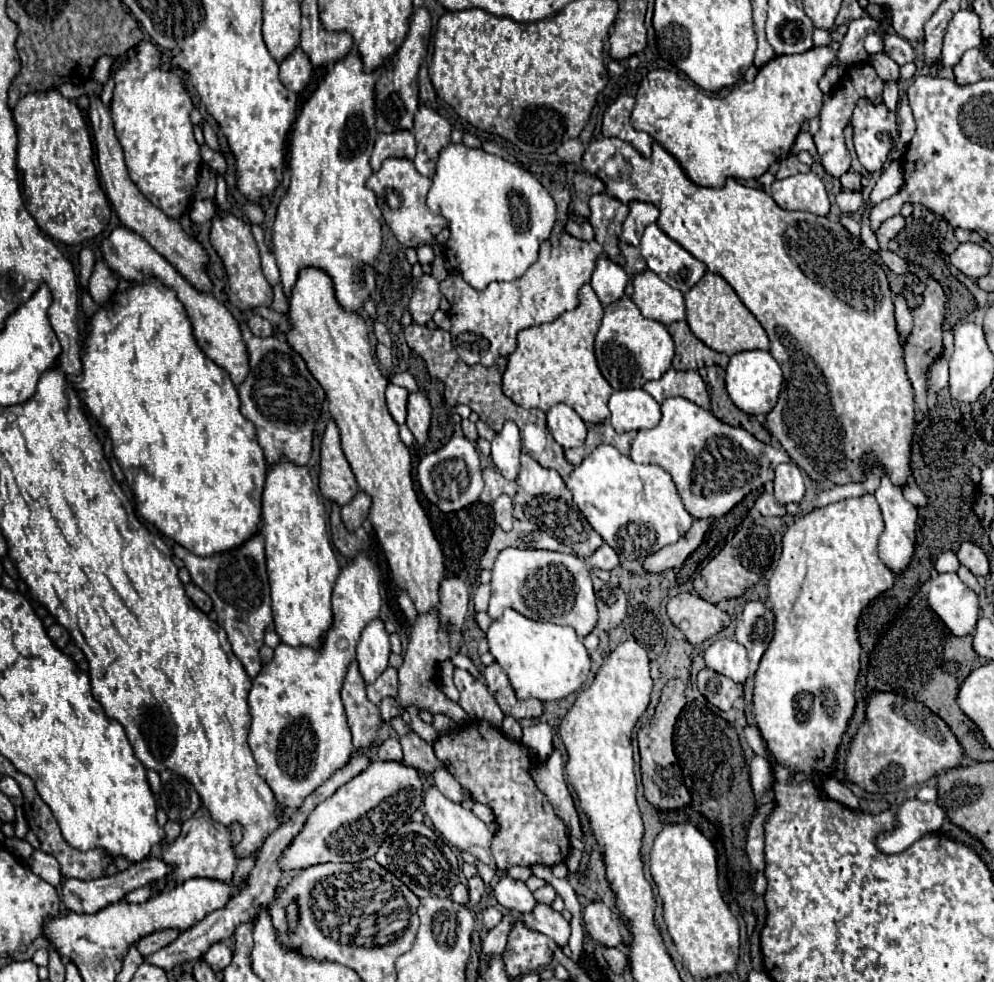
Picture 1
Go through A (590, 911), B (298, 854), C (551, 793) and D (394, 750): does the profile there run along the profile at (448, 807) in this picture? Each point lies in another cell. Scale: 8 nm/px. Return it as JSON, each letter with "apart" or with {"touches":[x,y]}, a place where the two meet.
{"A":"apart","B":{"touches":[423,796]},"C":"apart","D":"apart"}

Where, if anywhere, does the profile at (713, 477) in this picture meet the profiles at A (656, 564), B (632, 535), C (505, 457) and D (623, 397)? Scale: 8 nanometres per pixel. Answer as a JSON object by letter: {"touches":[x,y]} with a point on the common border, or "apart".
{"A":{"touches":[702,518]},"B":{"touches":[670,478]},"C":"apart","D":{"touches":[655,424]}}

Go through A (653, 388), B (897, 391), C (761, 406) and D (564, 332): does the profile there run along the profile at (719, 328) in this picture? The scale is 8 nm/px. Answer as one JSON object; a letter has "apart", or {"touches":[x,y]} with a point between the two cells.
{"A":"apart","B":{"touches":[744,304]},"C":{"touches":[749,349]},"D":"apart"}

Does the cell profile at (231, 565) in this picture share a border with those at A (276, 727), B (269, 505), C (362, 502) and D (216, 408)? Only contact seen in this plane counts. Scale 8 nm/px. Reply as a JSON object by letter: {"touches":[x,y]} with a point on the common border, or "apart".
{"A":{"touches":[258,672]},"B":{"touches":[267,578]},"C":"apart","D":{"touches":[212,554]}}

